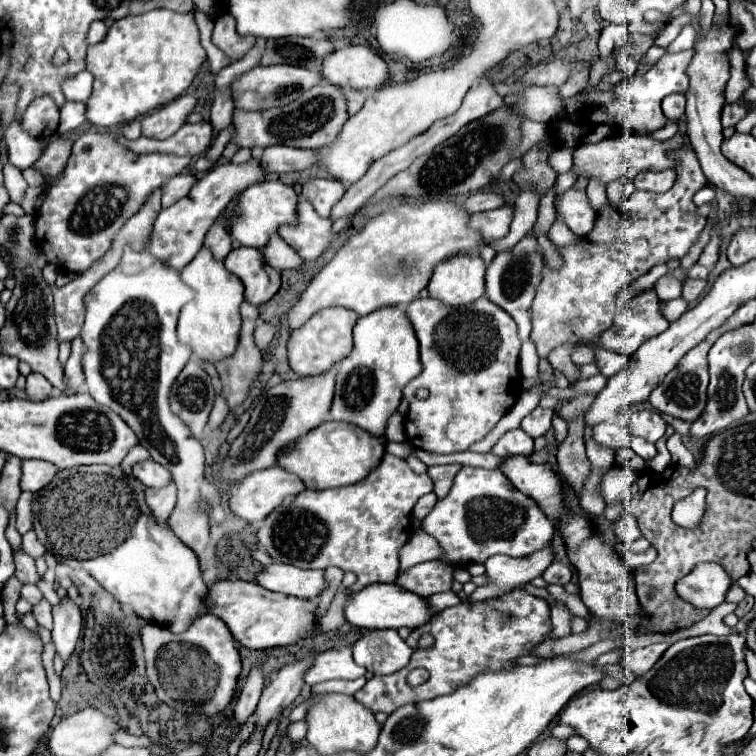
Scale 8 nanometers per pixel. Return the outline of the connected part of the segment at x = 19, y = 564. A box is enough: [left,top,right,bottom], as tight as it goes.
[14,550,40,584]

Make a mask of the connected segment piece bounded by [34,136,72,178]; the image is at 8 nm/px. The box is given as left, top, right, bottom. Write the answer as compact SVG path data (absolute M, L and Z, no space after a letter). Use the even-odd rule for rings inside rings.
M58 136L56 140L52 140L48 144L48 148L44 150L42 158L34 164L38 170L42 170L42 174L48 178L48 176L56 176L58 172L62 172L64 168L64 162L68 160L70 156L70 150L72 150L72 138L66 138L66 136Z

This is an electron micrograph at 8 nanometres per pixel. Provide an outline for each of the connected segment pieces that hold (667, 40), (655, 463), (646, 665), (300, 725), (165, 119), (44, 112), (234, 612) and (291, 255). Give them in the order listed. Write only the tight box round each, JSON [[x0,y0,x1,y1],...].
[[653,13,691,48],[645,437,671,473],[620,642,668,676],[286,720,306,742],[142,96,196,140],[22,98,60,140],[206,580,318,650],[262,236,304,272]]

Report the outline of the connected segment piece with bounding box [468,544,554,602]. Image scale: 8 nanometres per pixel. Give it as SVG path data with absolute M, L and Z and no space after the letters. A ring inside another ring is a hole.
M552 544L524 558L508 558L508 556L496 554L484 562L490 584L486 588L476 588L474 594L468 596L468 602L490 600L506 594L508 590L514 590L520 584L526 584L532 578L542 576L542 572L550 566L552 560L554 560Z

